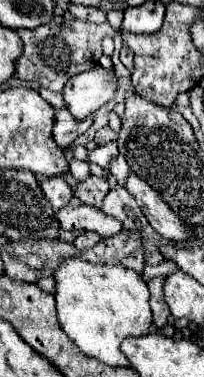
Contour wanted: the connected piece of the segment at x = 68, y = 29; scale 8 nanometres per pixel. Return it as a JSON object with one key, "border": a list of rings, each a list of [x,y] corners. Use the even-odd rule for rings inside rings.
{"border":[[[68,19],[66,23],[48,23],[38,29],[18,29],[18,35],[24,43],[22,55],[16,59],[16,77],[24,81],[38,81],[42,87],[62,93],[66,81],[80,71],[88,71],[98,65],[102,57],[102,39],[112,37],[116,29],[108,23],[96,25],[90,21]]]}

